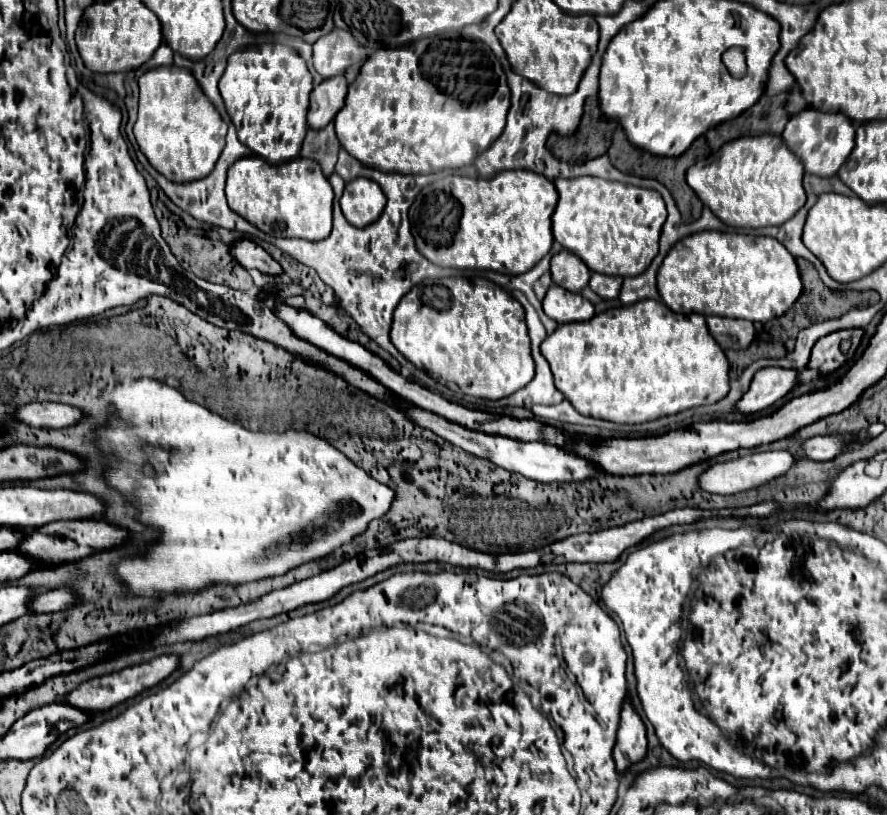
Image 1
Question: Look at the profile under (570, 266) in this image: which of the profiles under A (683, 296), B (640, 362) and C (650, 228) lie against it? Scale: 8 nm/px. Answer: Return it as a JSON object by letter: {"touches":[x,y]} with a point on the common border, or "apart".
{"A":"apart","B":"apart","C":{"touches":[579,257]}}

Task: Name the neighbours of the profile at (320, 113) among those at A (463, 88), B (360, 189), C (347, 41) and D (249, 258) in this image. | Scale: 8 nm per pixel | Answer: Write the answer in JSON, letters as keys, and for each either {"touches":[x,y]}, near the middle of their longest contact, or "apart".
{"A":{"touches":[342,105]},"B":"apart","C":{"touches":[333,76]},"D":"apart"}

